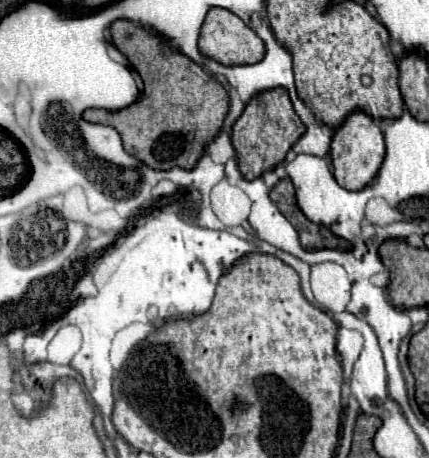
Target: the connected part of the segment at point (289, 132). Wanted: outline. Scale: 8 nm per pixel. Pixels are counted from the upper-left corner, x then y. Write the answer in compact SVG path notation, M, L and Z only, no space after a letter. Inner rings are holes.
M282 87L268 89L250 99L244 113L232 127L232 143L238 153L238 167L246 179L256 179L262 173L282 163L292 145L304 135L306 127L292 109L288 91ZM242 151L242 153L240 153Z

